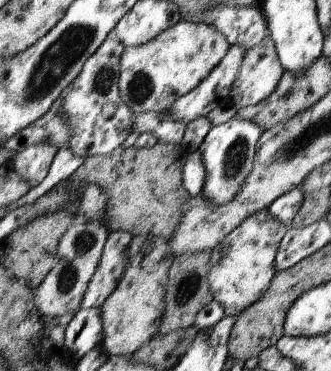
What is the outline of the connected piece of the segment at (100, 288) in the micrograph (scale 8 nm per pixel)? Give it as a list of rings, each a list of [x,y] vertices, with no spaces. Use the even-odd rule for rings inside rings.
[[[115,231],[106,240],[102,257],[80,302],[80,308],[101,308],[116,283],[121,280],[126,267],[126,246],[133,236],[127,231]]]

